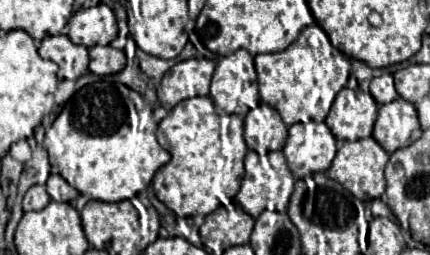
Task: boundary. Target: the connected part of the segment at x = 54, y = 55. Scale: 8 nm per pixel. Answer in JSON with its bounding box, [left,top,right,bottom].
[38,35,88,79]

